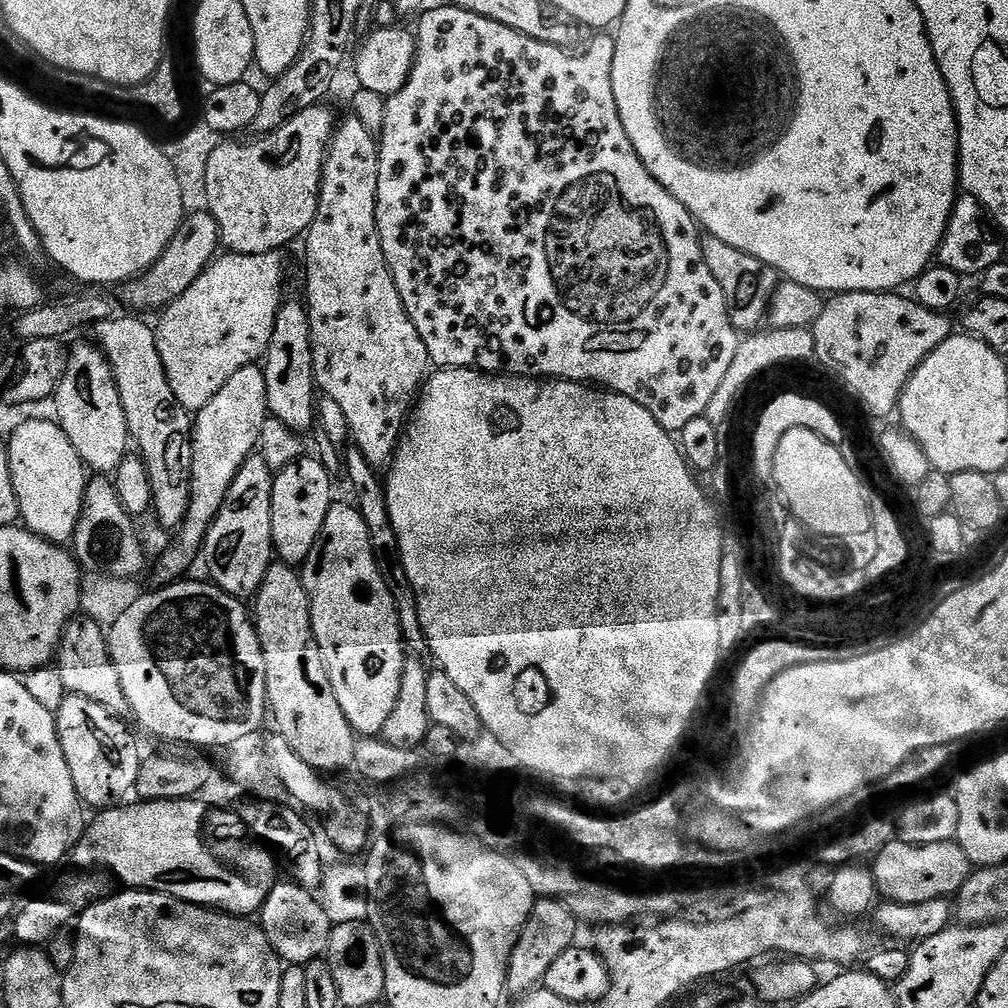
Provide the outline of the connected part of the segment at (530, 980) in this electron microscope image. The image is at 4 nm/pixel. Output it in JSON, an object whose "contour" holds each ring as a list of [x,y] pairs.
{"contour":[[[537,899],[508,963],[507,991],[511,995],[513,992],[514,997],[520,998],[525,993],[535,992],[541,987],[546,978],[546,970],[554,966],[558,954],[562,954],[567,948],[577,943],[576,927],[578,927],[578,921],[575,914],[561,900]]]}

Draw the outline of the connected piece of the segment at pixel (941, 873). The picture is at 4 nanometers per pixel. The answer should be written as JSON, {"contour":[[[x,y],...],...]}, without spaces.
{"contour":[[[897,838],[877,852],[874,861],[876,861],[874,871],[879,895],[898,904],[917,904],[955,897],[974,871],[972,861],[955,842],[918,846],[904,844]]]}

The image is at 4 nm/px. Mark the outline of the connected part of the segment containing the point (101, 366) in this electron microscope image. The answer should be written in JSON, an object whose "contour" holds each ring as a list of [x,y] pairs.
{"contour":[[[95,343],[80,344],[67,353],[64,373],[56,387],[55,404],[54,419],[70,438],[74,450],[78,450],[85,469],[96,474],[115,474],[124,457],[129,455],[130,437],[122,398],[118,398],[118,386],[108,359]]]}

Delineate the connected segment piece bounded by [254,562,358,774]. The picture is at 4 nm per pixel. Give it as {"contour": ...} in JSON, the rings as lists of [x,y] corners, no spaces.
{"contour":[[[273,562],[266,570],[266,578],[254,597],[254,623],[256,633],[260,635],[260,645],[266,658],[266,690],[271,719],[276,719],[275,731],[306,762],[321,774],[340,772],[343,768],[352,768],[356,763],[357,733],[352,731],[350,722],[346,722],[346,714],[342,714],[342,706],[338,706],[338,698],[334,698],[334,690],[330,686],[330,674],[326,674],[326,666],[322,658],[322,650],[314,638],[312,619],[310,618],[310,602],[304,589],[304,577],[293,565]]]}

